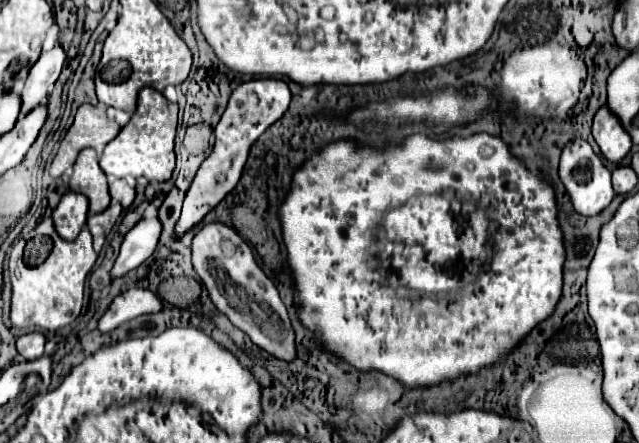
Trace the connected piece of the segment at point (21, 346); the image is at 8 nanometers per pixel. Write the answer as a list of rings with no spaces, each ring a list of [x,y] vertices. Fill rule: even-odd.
[[[31,332],[31,334],[23,334],[17,338],[17,352],[25,358],[25,360],[37,360],[43,356],[45,352],[45,336],[39,332]]]

